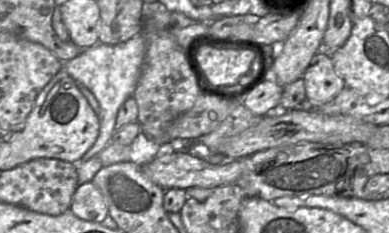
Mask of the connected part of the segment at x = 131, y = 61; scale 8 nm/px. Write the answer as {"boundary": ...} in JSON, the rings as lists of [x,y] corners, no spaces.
{"boundary":[[[137,34],[134,37],[132,37],[131,39],[127,40],[126,42],[120,43],[120,44],[116,44],[116,45],[107,45],[107,44],[103,44],[103,43],[98,43],[93,47],[90,47],[88,49],[84,49],[82,50],[82,52],[76,56],[75,58],[64,62],[63,64],[63,69],[77,82],[77,83],[81,83],[83,84],[85,87],[88,88],[89,91],[91,91],[94,96],[96,97],[99,106],[100,106],[100,110],[99,110],[99,123],[100,123],[100,129],[99,129],[99,135],[97,140],[95,141],[95,143],[93,144],[93,146],[82,156],[82,158],[78,161],[78,163],[74,163],[74,164],[80,164],[83,162],[88,161],[89,159],[91,159],[92,157],[96,156],[101,150],[103,150],[112,140],[112,136],[115,132],[115,122],[116,122],[116,117],[118,114],[118,111],[121,107],[121,105],[125,102],[125,100],[131,96],[133,96],[137,82],[139,80],[140,77],[140,73],[141,73],[141,69],[142,69],[142,65],[144,63],[144,59],[145,59],[145,55],[146,55],[146,38],[144,37],[144,34]]]}

